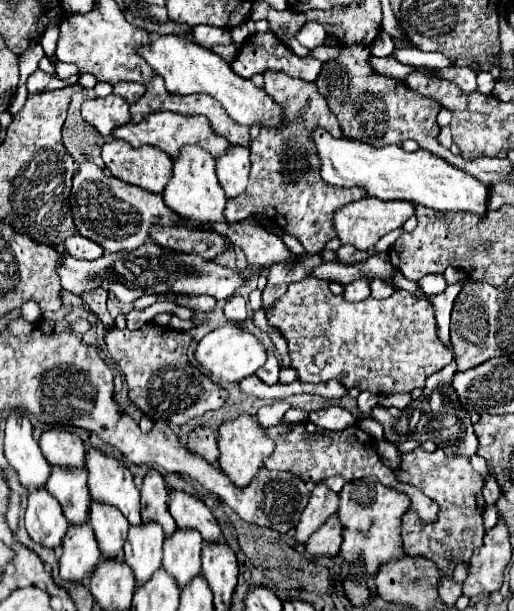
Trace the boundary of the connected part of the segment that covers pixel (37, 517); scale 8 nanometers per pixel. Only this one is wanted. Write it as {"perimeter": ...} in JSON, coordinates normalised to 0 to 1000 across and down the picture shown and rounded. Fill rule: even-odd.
{"perimeter":[[[91,800],[60,804],[56,827],[49,840],[49,863],[56,879],[91,895],[91,899],[119,899],[123,879],[130,872],[130,849],[115,823],[91,807]]]}

